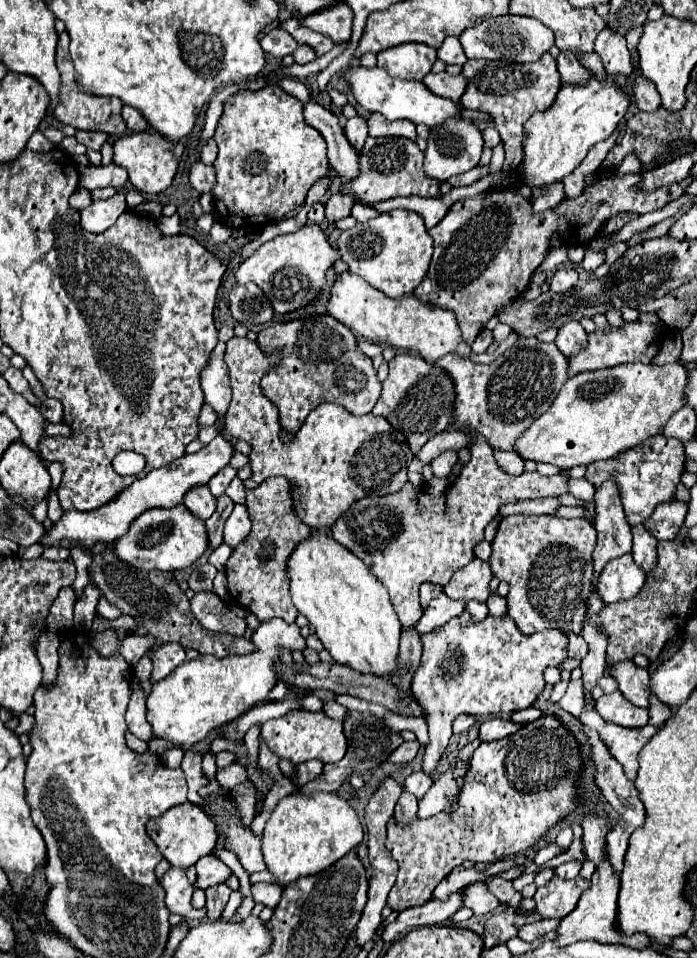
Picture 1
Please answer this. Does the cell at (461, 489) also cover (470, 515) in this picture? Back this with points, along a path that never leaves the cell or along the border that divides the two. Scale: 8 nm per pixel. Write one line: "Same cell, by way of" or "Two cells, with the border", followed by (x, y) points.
Same cell, by way of (469, 501)

